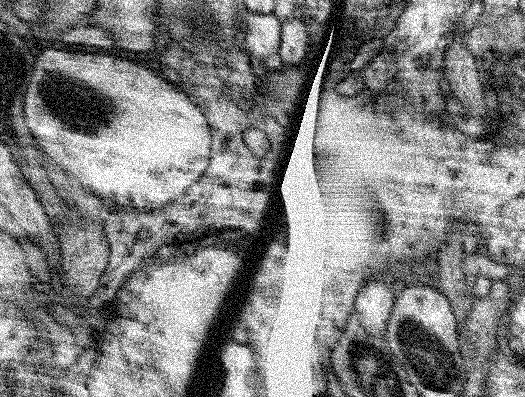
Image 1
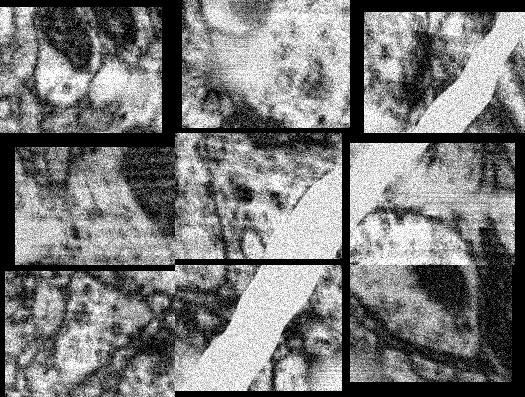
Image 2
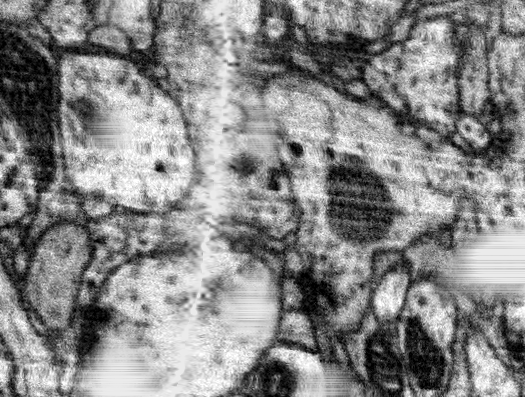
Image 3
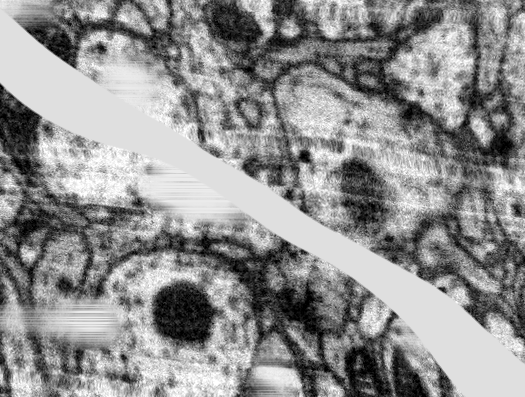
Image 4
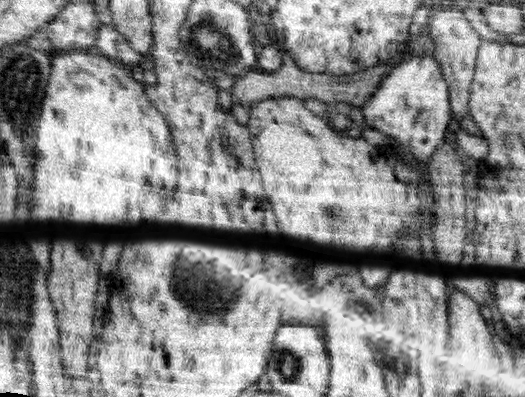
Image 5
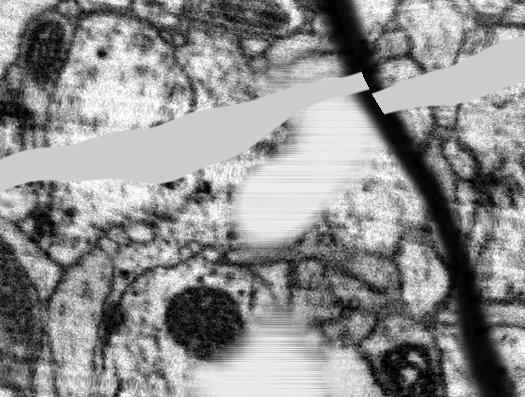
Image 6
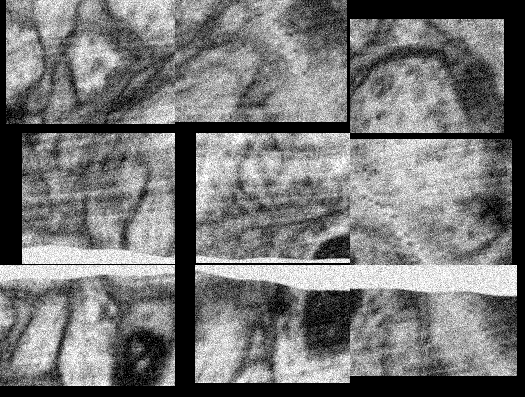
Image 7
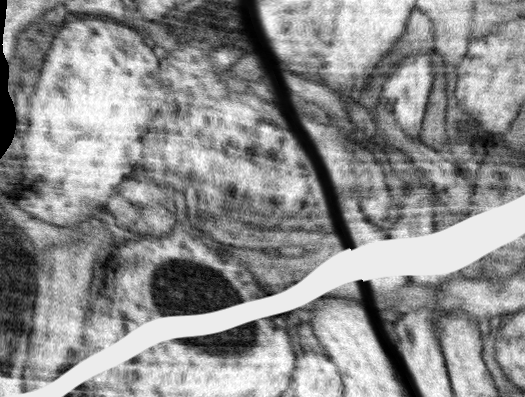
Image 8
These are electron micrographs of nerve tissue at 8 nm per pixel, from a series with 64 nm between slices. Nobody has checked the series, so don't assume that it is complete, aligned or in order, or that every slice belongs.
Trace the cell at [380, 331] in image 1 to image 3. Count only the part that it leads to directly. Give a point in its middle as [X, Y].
[391, 297]

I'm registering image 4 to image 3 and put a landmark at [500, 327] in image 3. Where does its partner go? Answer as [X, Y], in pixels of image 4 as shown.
[523, 318]

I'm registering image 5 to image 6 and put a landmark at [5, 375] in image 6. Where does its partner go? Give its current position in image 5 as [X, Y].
[7, 345]

